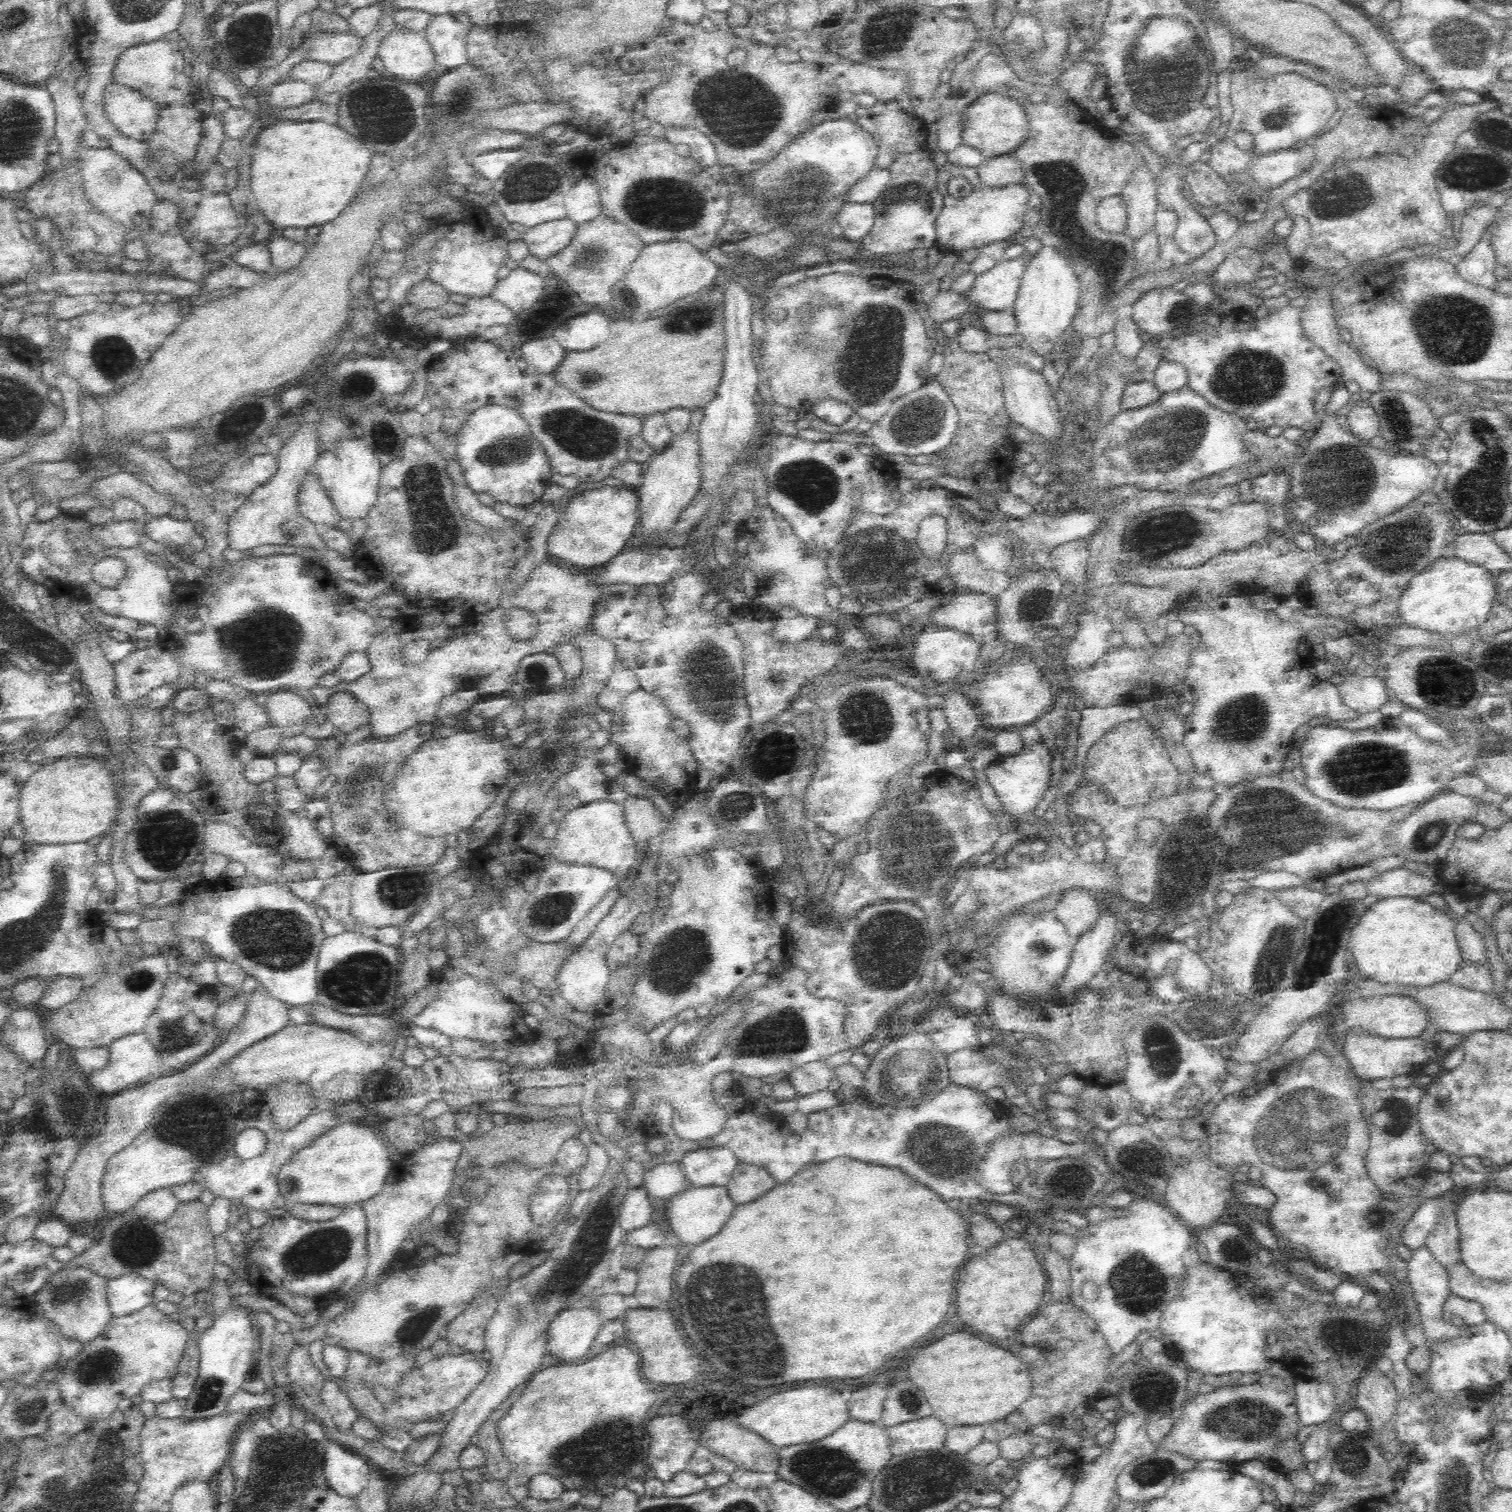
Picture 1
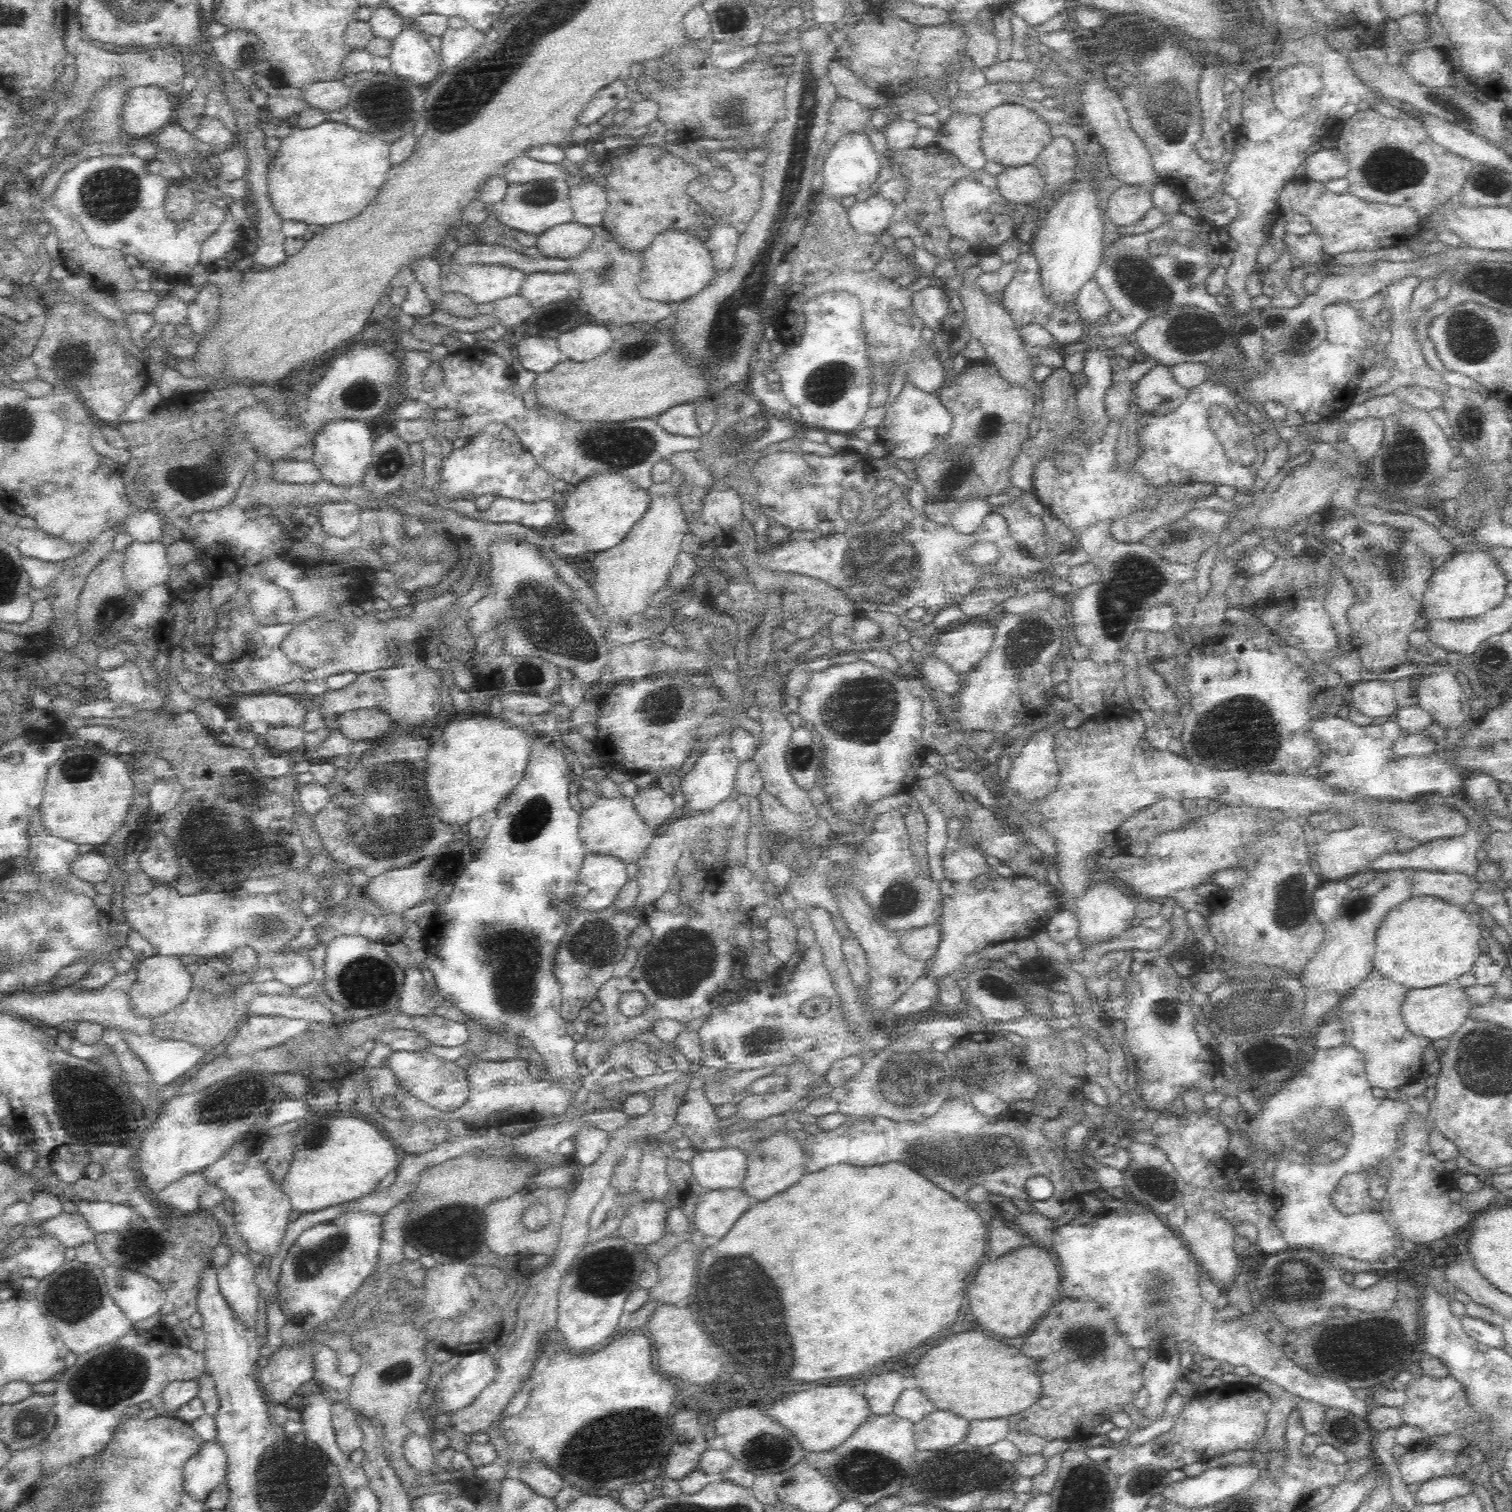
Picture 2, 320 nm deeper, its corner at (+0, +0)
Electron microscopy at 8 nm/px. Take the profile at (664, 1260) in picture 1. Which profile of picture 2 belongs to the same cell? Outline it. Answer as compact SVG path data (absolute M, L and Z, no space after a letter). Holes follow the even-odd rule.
M689 1239L679 1243L657 1263L656 1284L649 1288L649 1300L656 1304L688 1306L688 1298L694 1289L699 1261L698 1246Z

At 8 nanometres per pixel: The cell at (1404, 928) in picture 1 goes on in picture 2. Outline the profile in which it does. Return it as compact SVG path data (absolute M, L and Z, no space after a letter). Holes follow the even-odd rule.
M1413 894L1406 902L1395 906L1382 918L1376 930L1373 970L1380 972L1384 978L1398 982L1406 989L1423 989L1457 983L1459 976L1472 970L1476 958L1481 953L1478 948L1481 929L1461 907L1436 897Z

